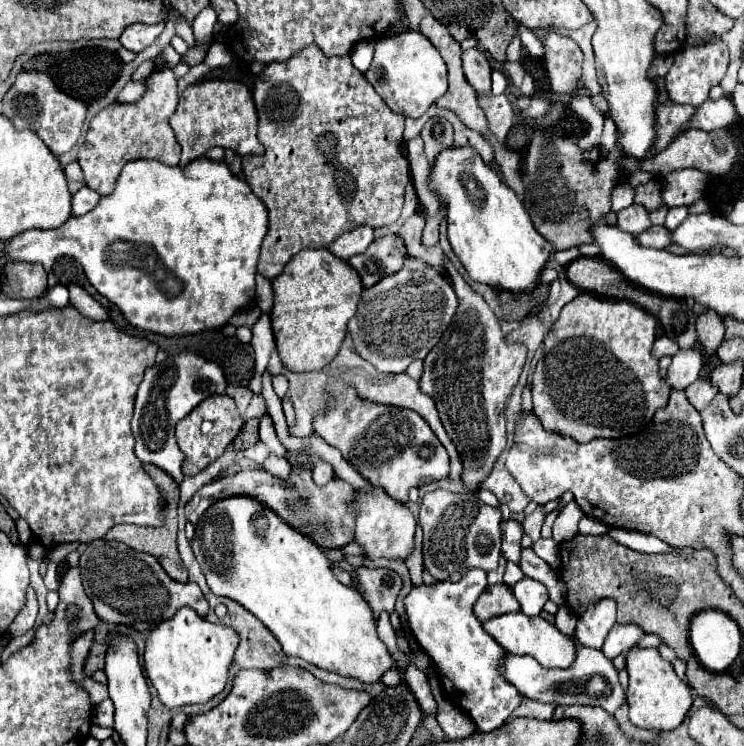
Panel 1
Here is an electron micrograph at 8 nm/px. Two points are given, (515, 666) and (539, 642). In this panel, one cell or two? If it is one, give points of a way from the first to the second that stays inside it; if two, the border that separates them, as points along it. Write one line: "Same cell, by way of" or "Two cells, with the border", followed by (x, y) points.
Two cells, with the border (506, 652), (520, 654), (520, 656), (530, 655), (546, 668), (567, 669), (567, 667), (570, 667), (575, 662), (576, 654), (578, 654), (578, 644)

